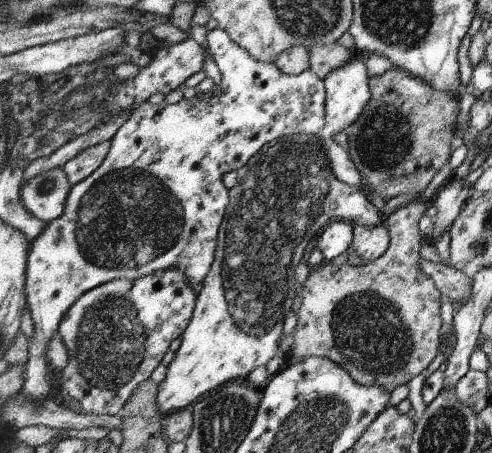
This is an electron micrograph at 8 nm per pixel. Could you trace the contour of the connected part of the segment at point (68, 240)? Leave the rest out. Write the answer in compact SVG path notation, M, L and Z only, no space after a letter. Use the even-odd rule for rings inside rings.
M218 27L211 30L211 32L207 32L207 50L221 72L221 94L217 94L217 96L197 94L191 99L183 97L176 104L164 104L163 102L156 104L149 101L141 103L139 108L127 118L123 128L119 130L117 136L112 140L112 151L105 160L105 164L87 180L73 187L72 194L68 198L65 214L49 223L47 230L33 242L28 258L28 307L31 309L35 319L37 334L35 334L35 338L33 338L33 342L29 346L29 360L25 366L26 386L24 387L25 394L31 400L45 400L45 398L53 396L58 388L57 372L53 370L51 360L49 360L49 346L51 346L53 336L60 332L61 322L65 320L65 316L68 315L68 312L72 310L82 296L115 279L125 279L133 282L133 280L143 279L144 276L167 272L171 268L177 268L177 270L184 272L189 284L192 284L193 288L200 289L212 270L212 264L215 262L218 230L221 222L223 222L227 204L229 204L229 184L225 184L225 180L229 180L229 172L237 172L239 168L244 170L248 160L259 152L267 142L275 140L275 138L289 136L289 134L319 135L328 123L327 87L324 80L321 80L321 77L318 77L310 68L301 74L290 75L275 63L267 64L267 62L258 61L248 49L241 48L241 45L238 45L228 35L228 32Z

